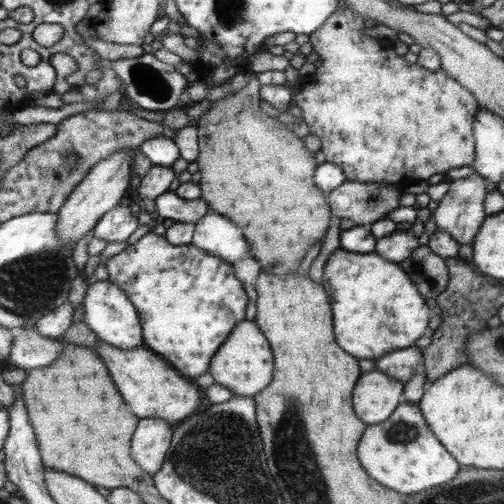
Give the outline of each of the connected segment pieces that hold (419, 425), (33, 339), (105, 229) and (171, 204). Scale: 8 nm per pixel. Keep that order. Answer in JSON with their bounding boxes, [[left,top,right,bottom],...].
[[358,403,460,494],[7,328,63,370],[93,205,139,243],[154,192,210,224]]

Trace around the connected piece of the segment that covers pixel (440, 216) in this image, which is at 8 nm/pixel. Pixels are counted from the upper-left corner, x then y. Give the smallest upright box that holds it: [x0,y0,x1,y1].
[434,172,487,244]

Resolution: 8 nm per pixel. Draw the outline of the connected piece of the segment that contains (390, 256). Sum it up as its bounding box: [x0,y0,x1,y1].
[375,226,420,263]

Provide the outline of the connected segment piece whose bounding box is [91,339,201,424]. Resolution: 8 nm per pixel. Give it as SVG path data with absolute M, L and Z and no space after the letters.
M100 339L91 349L108 364L108 372L112 372L111 378L116 380L116 388L124 392L124 400L128 400L128 406L140 419L161 418L178 424L194 415L196 408L201 406L198 386L182 378L168 360L146 346L121 349Z

